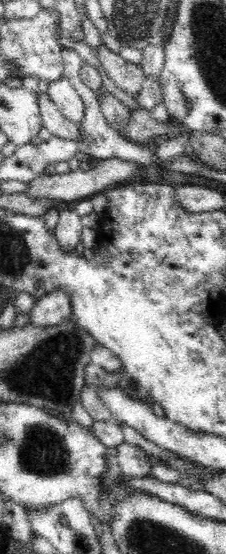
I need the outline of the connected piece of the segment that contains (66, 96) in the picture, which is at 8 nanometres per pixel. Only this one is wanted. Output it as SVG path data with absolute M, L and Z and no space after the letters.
M65 78L49 84L49 97L58 111L68 120L80 123L84 117L84 104L76 89Z

